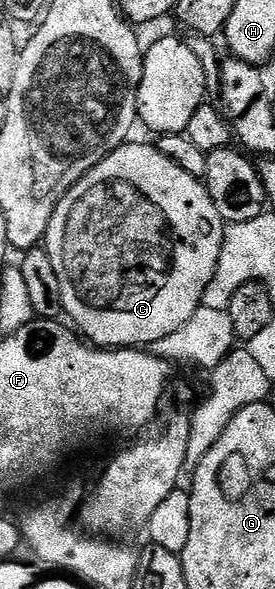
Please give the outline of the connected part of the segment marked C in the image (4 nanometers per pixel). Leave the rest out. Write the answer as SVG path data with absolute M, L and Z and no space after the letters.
M128 142L113 150L97 166L93 166L80 178L61 198L57 210L47 227L45 247L49 258L53 261L53 270L57 270L57 278L61 282L61 298L63 299L64 313L69 317L70 323L90 343L101 348L139 348L140 346L155 346L161 338L181 330L189 318L201 307L205 286L213 278L217 270L217 262L223 245L225 225L221 214L217 214L217 206L213 206L213 198L209 198L207 186L203 181L193 178L193 174L185 174L177 162L165 158L158 147L147 144L134 144Z

